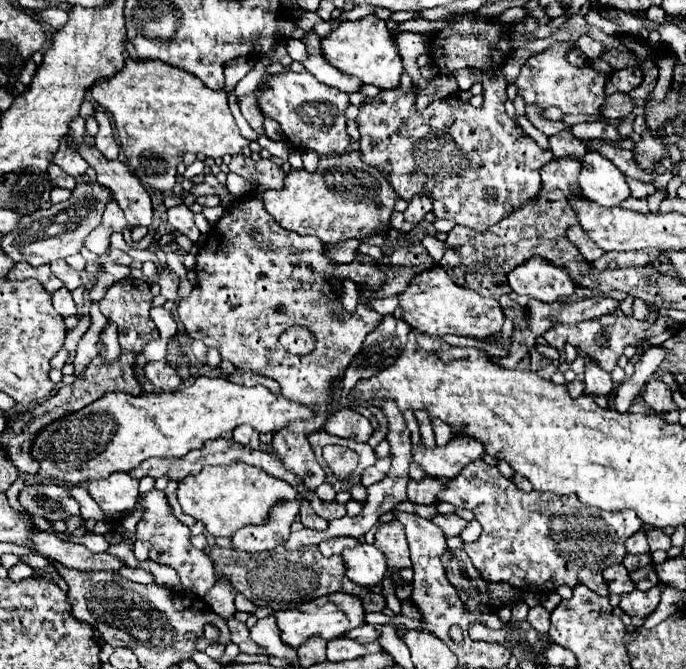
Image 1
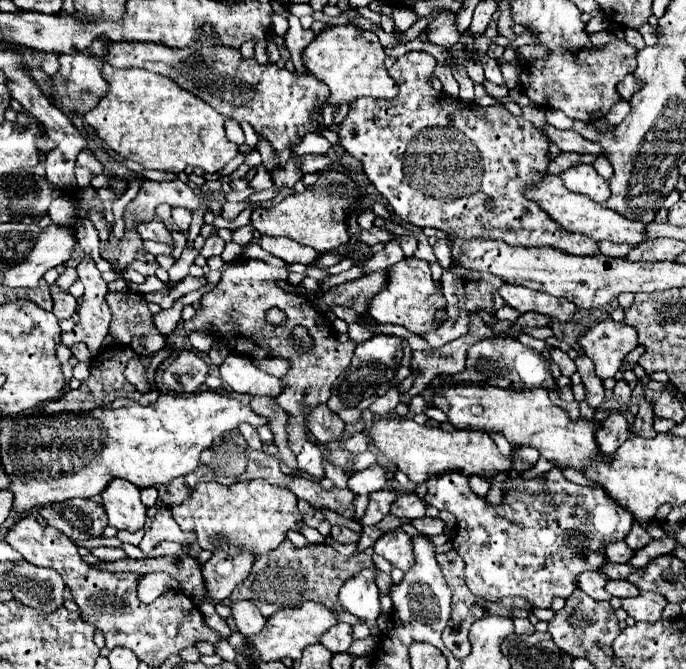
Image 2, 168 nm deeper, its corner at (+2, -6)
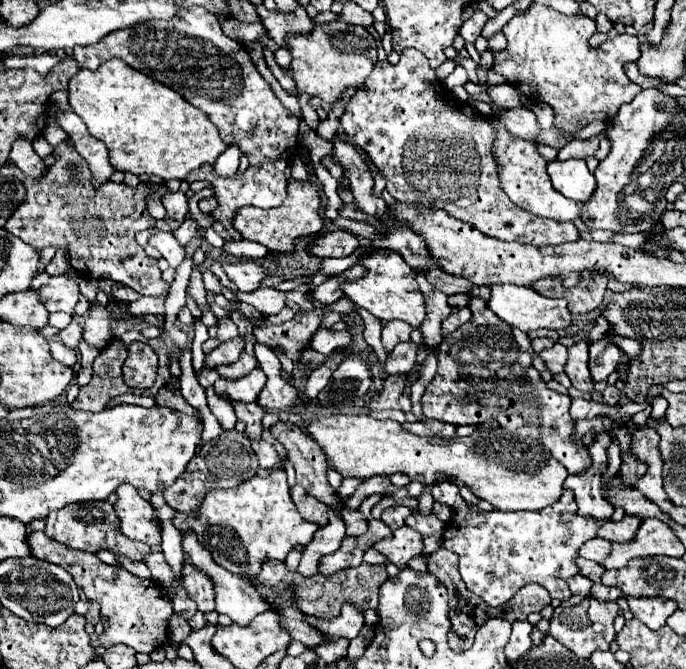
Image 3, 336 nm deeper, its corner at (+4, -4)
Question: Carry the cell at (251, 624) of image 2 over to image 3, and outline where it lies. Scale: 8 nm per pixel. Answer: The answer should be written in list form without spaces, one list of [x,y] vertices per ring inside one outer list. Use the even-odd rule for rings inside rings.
[[[185,530],[185,532],[181,532],[181,534],[183,534],[183,550],[185,550],[185,554],[187,554],[189,560],[193,562],[193,566],[197,566],[199,570],[203,570],[203,572],[211,578],[211,582],[213,582],[213,586],[215,586],[215,610],[217,610],[217,614],[225,614],[225,616],[229,616],[233,622],[237,622],[237,624],[243,626],[245,622],[251,622],[257,614],[267,612],[267,610],[271,608],[271,606],[267,606],[267,602],[259,596],[259,592],[255,590],[255,586],[253,586],[247,578],[235,576],[235,574],[223,570],[223,568],[211,558],[211,554],[207,552],[207,548],[203,548],[203,546],[199,544],[197,534],[195,534],[193,530]]]

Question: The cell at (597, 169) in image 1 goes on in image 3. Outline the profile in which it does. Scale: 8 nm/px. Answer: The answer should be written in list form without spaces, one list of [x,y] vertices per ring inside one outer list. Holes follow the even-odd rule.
[[[553,160],[547,164],[547,174],[553,188],[575,202],[585,202],[595,192],[595,176],[589,172],[585,160]]]

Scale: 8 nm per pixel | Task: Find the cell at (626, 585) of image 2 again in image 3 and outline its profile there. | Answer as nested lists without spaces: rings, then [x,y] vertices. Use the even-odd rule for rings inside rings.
[[[593,584],[593,588],[591,588],[591,598],[599,600],[599,602],[607,602],[607,600],[615,602],[619,596],[621,596],[621,590],[607,588],[607,586],[603,586],[603,584]]]

